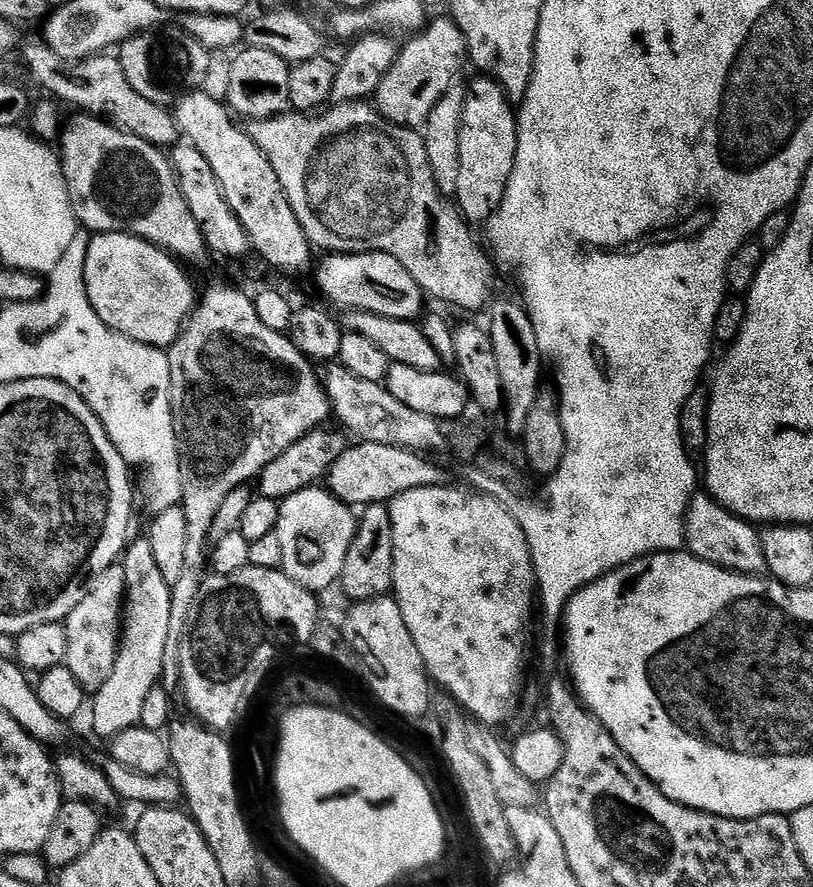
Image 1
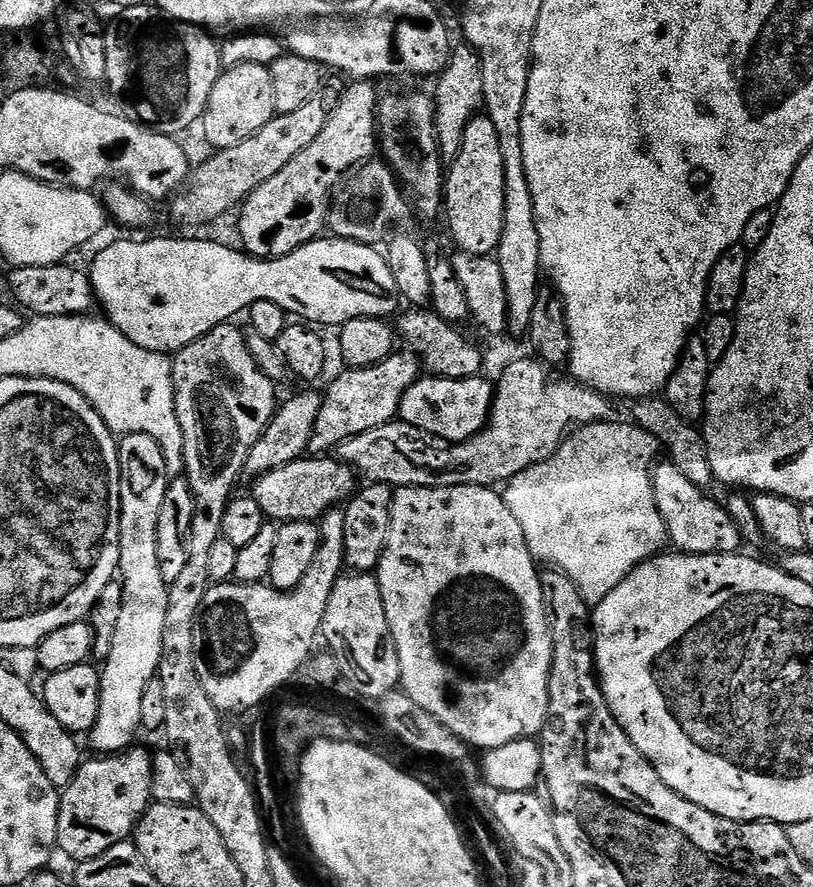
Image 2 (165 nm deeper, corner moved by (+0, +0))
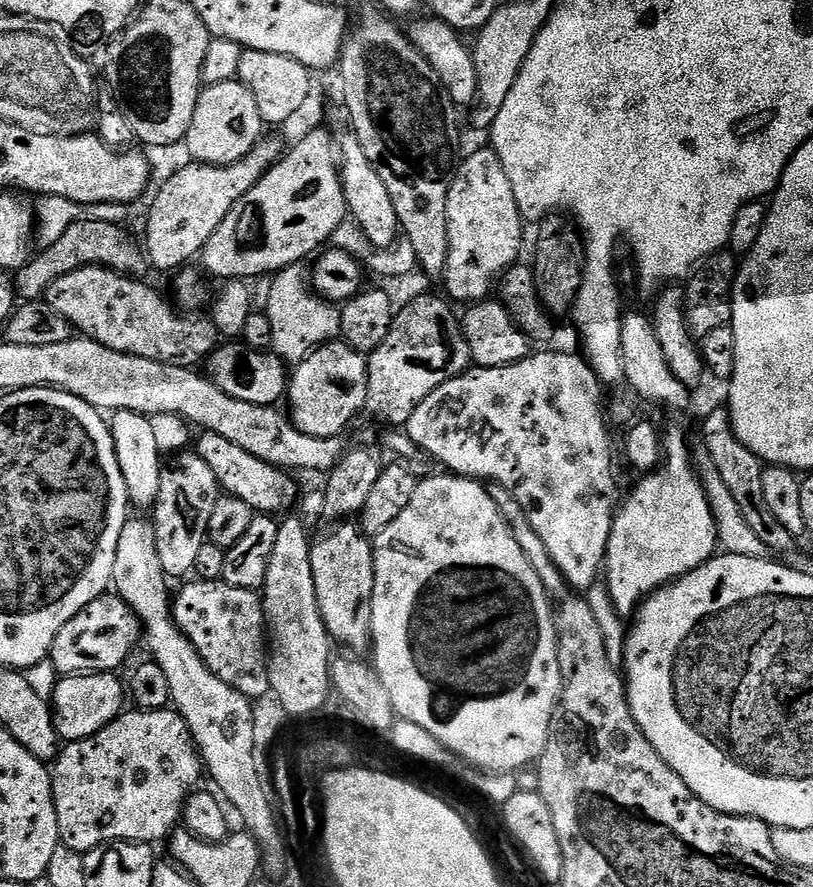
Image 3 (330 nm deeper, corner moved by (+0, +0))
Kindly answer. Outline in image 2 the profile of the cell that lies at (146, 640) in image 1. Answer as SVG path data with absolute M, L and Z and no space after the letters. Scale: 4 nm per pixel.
M130 434L119 441L118 447L120 450L120 566L118 572L121 577L124 575L121 585L123 590L122 610L115 613L114 616L112 637L109 640L109 647L106 652L108 658L105 664L102 664L101 669L98 718L88 733L88 739L90 739L93 748L96 749L94 751L103 755L113 755L131 747L135 741L133 738L136 732L139 733L141 729L143 691L146 690L147 683L154 680L159 673L162 654L162 634L165 630L166 611L169 609L169 584L162 578L162 569L158 567L158 514L162 514L162 502L166 502L166 494L170 490L170 477L166 470L166 458L162 454L162 446L158 446L158 442L154 442L154 438L150 438L150 434Z

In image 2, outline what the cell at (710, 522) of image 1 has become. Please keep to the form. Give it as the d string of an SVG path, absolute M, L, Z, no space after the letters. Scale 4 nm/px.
M671 462L657 463L652 470L654 486L654 502L658 502L658 510L666 522L666 530L671 547L689 556L726 556L741 551L740 531L730 518L727 507L720 504L705 489L694 486L682 470Z

